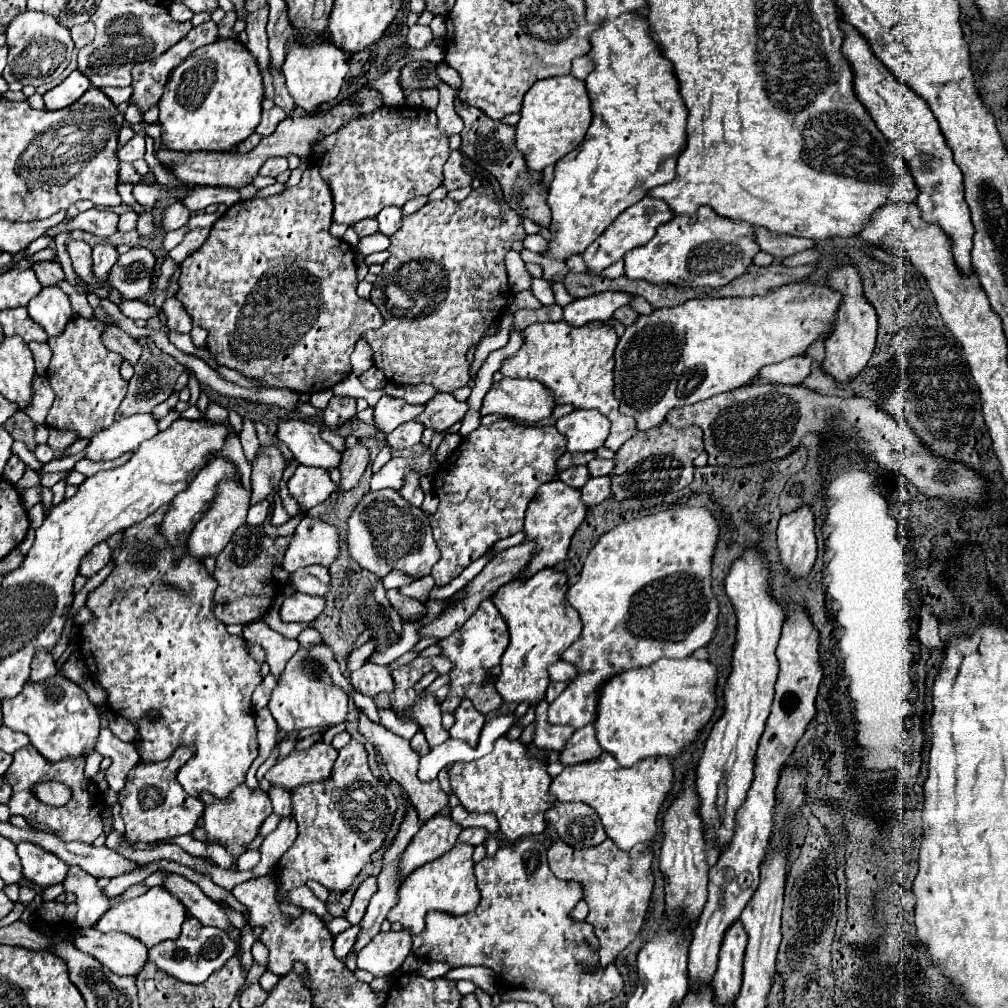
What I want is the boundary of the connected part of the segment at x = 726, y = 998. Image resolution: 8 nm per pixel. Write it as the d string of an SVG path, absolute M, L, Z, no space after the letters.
M741 920L725 932L725 940L721 942L717 972L713 974L713 992L717 1004L733 1002L741 990L741 974L743 974L743 954L747 946L747 934L743 930Z

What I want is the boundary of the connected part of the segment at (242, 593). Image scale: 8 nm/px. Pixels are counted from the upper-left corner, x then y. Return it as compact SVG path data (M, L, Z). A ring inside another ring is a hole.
M243 524L231 536L229 544L223 548L221 556L217 556L217 568L213 578L217 580L213 612L223 624L249 624L263 618L269 610L271 596L279 590L277 580L271 576L271 566L281 562L281 556L289 544L291 536L271 540L267 538L263 526ZM269 578L269 584L267 584Z

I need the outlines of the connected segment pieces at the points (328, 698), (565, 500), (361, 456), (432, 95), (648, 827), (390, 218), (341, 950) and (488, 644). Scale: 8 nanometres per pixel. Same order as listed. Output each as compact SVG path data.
M305 628L299 636L299 652L297 656L293 656L289 662L287 662L287 668L285 672L281 674L273 694L271 694L271 700L267 704L267 708L271 710L277 726L283 730L283 732L291 732L291 730L305 730L305 728L313 728L313 730L319 730L319 732L325 732L341 722L345 722L345 716L347 716L347 694L335 686L331 682L331 678L327 674L323 674L321 678L311 678L309 674L301 672L301 664L307 660L311 660L311 656L307 656L307 648L311 644L317 644L321 642L321 636L315 628Z
M551 480L549 484L541 484L541 488L537 490L537 496L533 496L533 500L529 502L529 508L525 512L525 526L523 526L527 540L533 540L537 544L537 552L533 552L523 572L517 574L517 580L525 582L537 570L563 562L569 552L569 542L575 530L579 528L579 524L585 520L585 514L587 514L587 506L581 502L579 490L569 488L561 480Z
M357 444L351 450L345 450L341 454L341 464L339 464L339 472L341 472L341 482L337 486L337 492L349 492L351 488L357 486L359 478L363 476L365 468L369 462L369 452L365 446Z
M431 88L431 90L421 90L421 100L423 100L423 108L427 110L435 110L437 108L437 100L439 100L439 94L437 94L437 88Z
M601 752L601 756L589 764L563 768L563 772L553 778L549 792L561 802L583 802L591 806L599 814L607 836L621 850L629 850L639 842L651 840L657 832L657 818L663 808L663 798L671 790L671 782L673 770L663 756L639 760L633 768L621 768L609 752Z
M389 206L389 208L383 208L379 214L377 214L377 222L379 222L379 232L383 232L385 236L393 236L399 226L401 226L401 208L395 208L395 206Z
M351 926L351 928L347 928L345 932L341 932L341 934L337 934L335 936L335 946L333 946L333 950L335 950L335 954L337 954L337 958L345 958L345 954L353 948L353 944L357 942L357 936L359 936L359 932L361 932L361 926Z
M485 598L479 604L477 612L459 630L455 630L451 636L437 642L437 646L441 648L441 654L447 656L453 664L453 668L449 672L449 678L451 678L449 696L441 702L443 712L455 712L457 706L461 704L461 700L465 700L465 698L471 700L473 706L483 716L499 710L501 696L495 690L495 676L491 670L495 666L499 666L499 658L503 656L507 642L509 642L509 628L505 626L501 612L497 612L497 606L493 604L491 598Z

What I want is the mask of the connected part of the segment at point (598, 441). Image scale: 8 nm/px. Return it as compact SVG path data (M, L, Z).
M573 410L557 420L557 430L567 438L569 452L587 452L603 446L609 434L609 420L597 410Z

